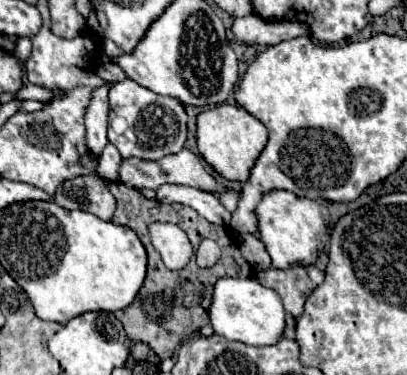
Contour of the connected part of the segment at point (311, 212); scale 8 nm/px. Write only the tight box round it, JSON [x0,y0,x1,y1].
[257,189,329,269]

